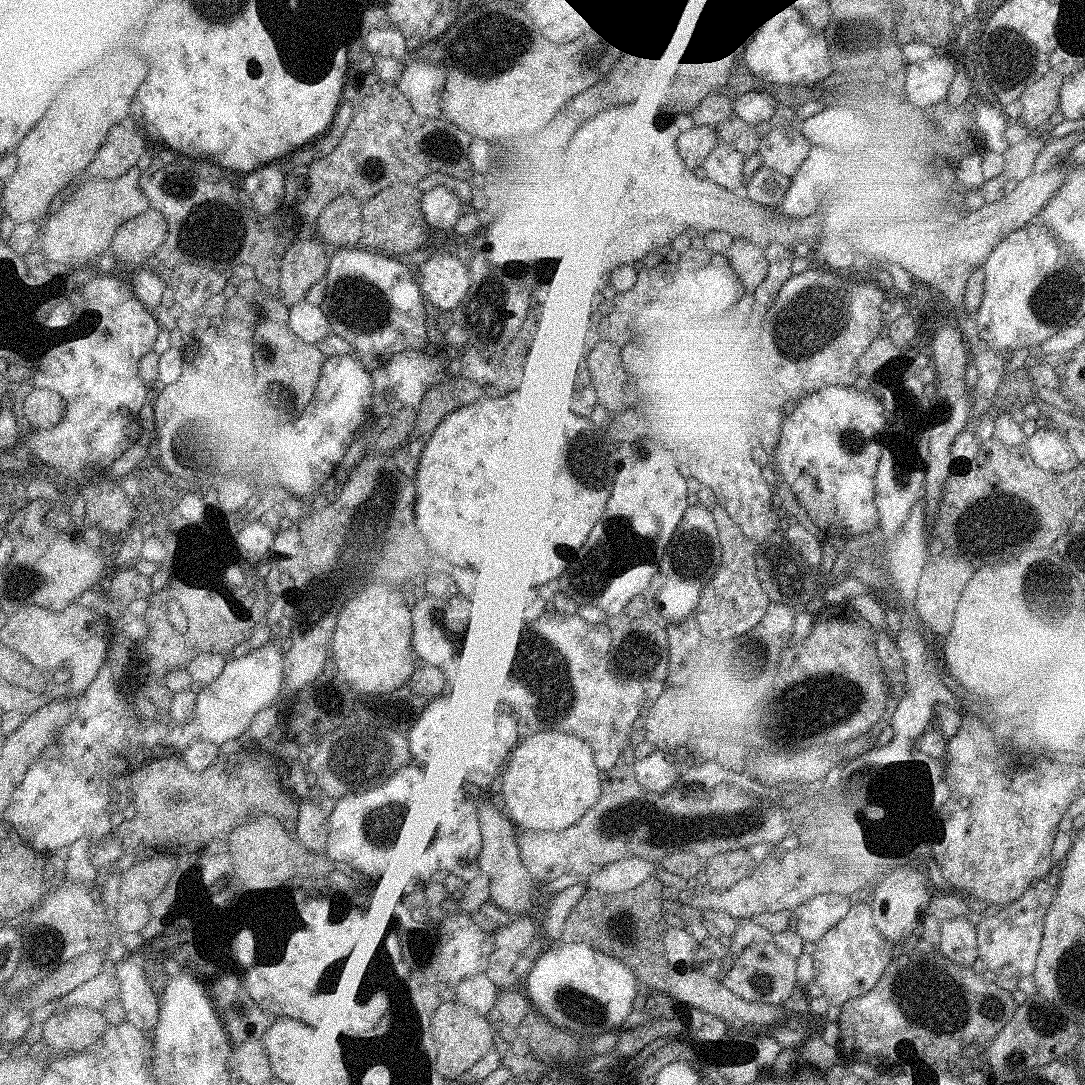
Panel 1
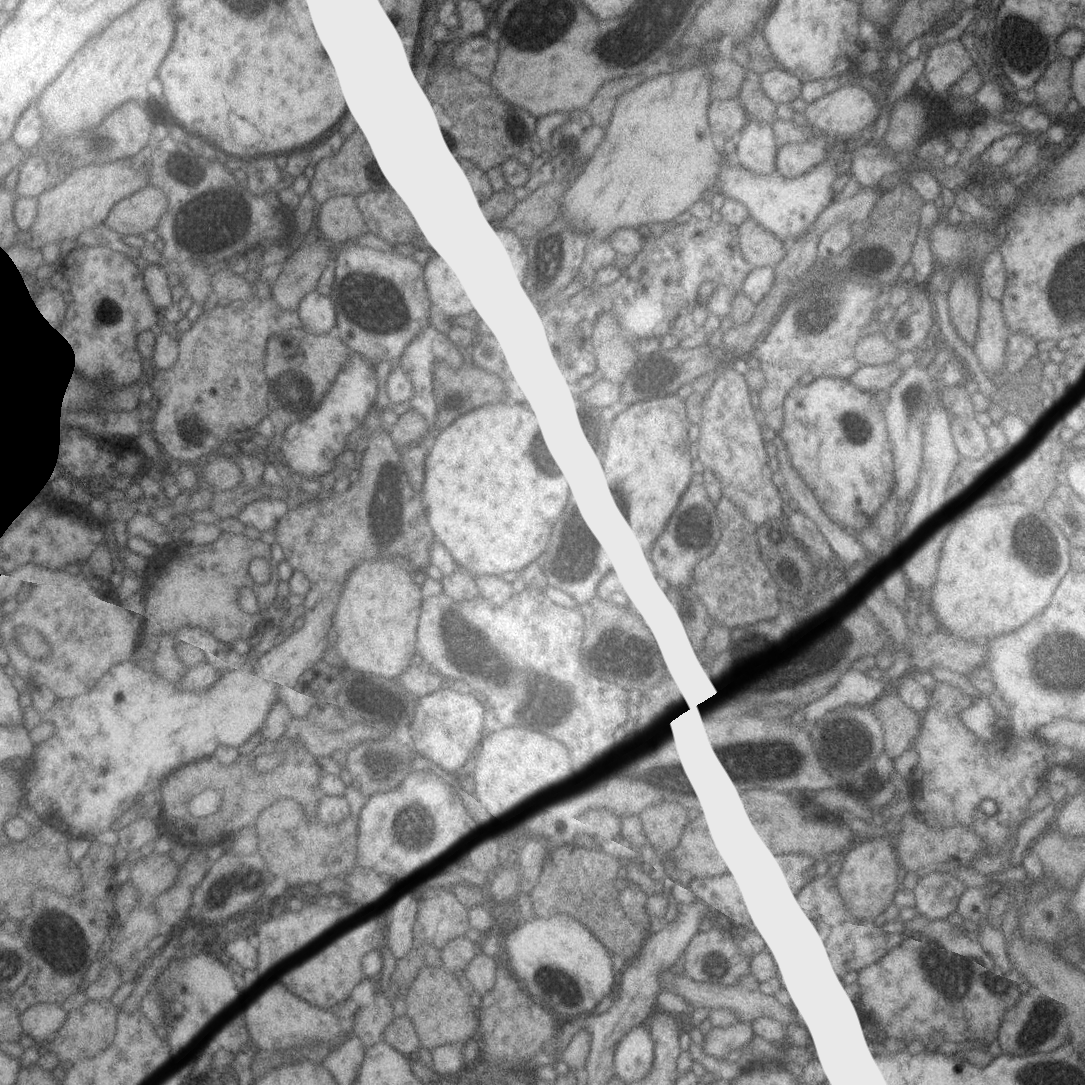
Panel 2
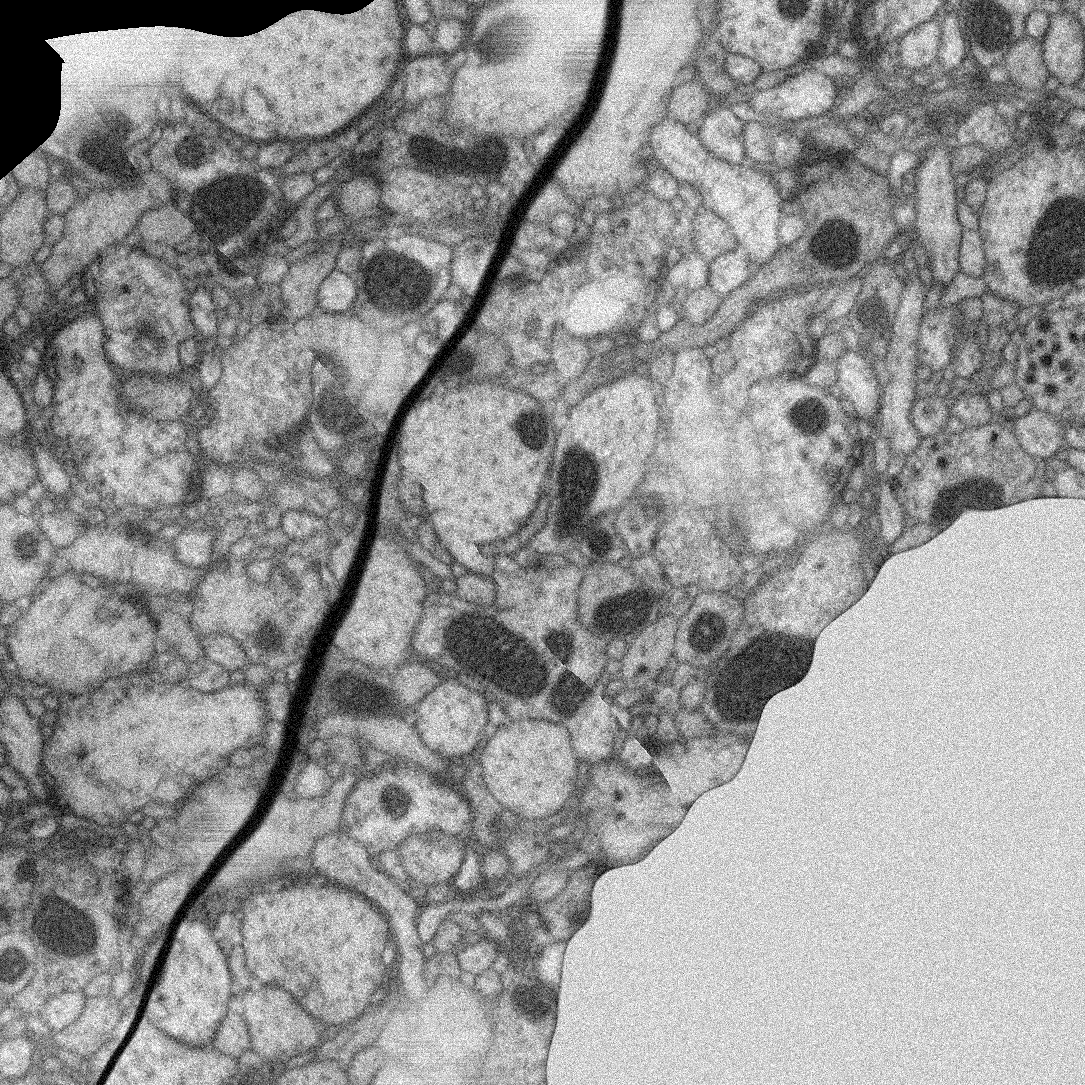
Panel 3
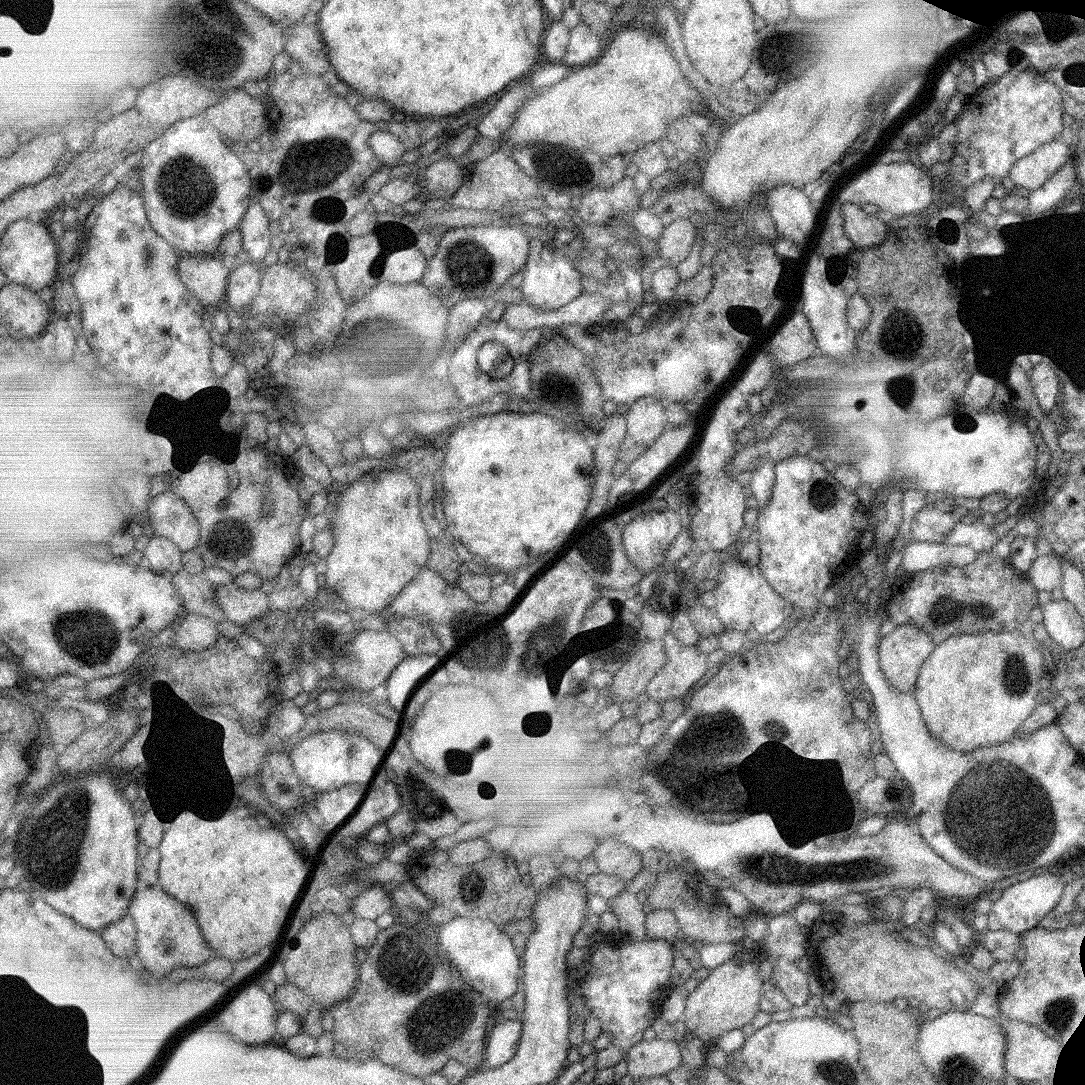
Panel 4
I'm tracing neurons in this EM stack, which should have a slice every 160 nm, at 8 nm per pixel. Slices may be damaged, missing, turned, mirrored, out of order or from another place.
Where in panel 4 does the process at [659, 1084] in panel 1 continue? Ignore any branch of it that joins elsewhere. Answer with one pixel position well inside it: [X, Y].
[502, 1041]

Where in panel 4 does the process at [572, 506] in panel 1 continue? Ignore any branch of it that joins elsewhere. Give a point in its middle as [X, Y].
[515, 485]

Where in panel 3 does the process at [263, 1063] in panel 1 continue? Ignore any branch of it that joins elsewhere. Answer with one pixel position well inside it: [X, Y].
[232, 1037]

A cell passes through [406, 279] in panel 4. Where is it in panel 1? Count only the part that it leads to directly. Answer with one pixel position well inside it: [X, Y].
[308, 322]

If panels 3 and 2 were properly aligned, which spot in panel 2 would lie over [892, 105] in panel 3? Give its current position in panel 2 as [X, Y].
[920, 121]

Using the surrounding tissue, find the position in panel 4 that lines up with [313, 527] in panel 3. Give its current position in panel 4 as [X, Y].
[308, 448]

